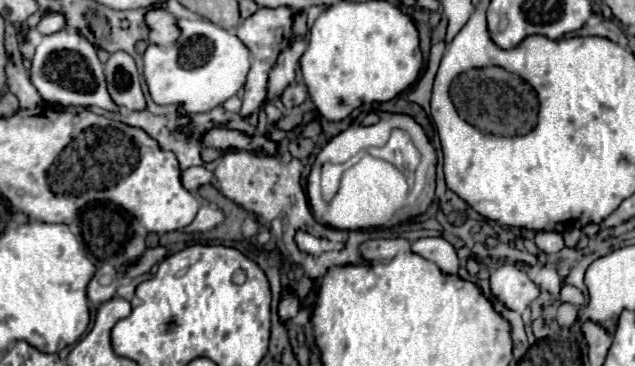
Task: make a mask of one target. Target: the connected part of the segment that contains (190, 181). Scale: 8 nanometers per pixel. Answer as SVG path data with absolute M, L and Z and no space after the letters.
M192 166L192 168L186 168L184 172L180 172L180 180L182 180L184 188L194 194L198 190L198 186L212 182L212 172L206 170L204 166Z

